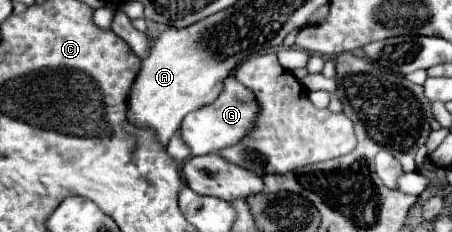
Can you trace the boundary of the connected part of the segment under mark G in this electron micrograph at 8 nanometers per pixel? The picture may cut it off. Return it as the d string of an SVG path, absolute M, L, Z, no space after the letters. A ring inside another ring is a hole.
M229 76L223 92L211 106L191 112L187 114L187 118L183 118L181 136L191 148L193 156L213 154L213 152L219 152L223 148L229 148L241 142L255 128L257 114L259 114L259 102L255 100L255 94L247 86L243 86L235 76Z

